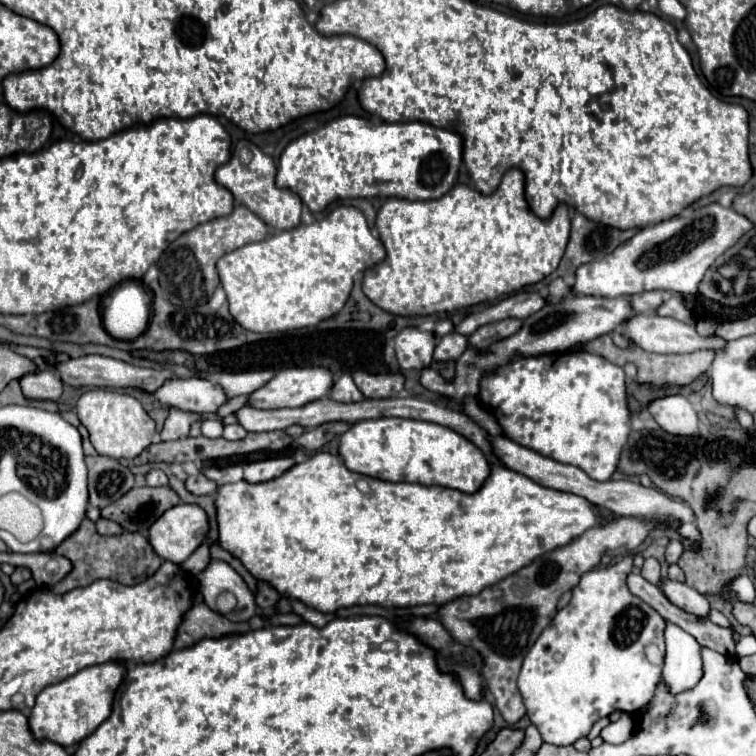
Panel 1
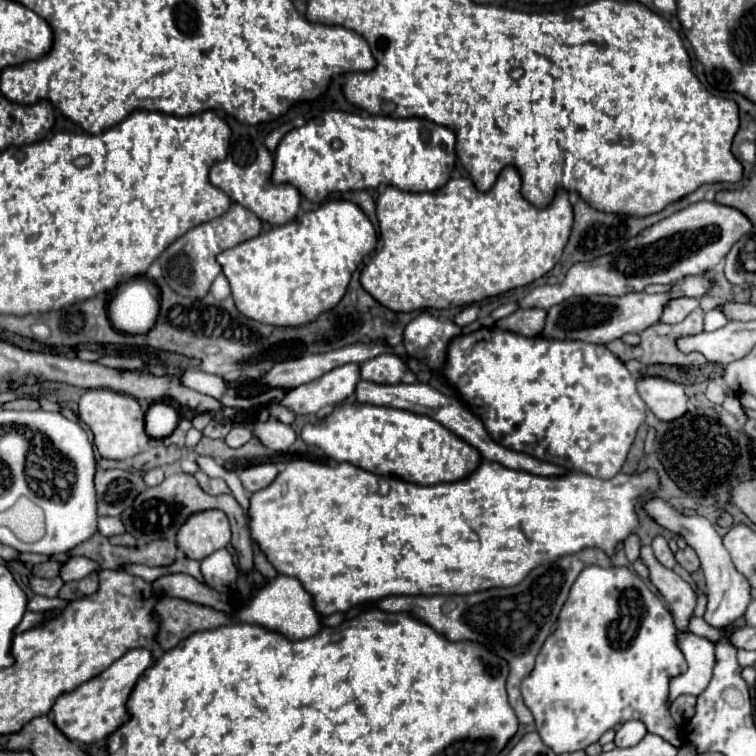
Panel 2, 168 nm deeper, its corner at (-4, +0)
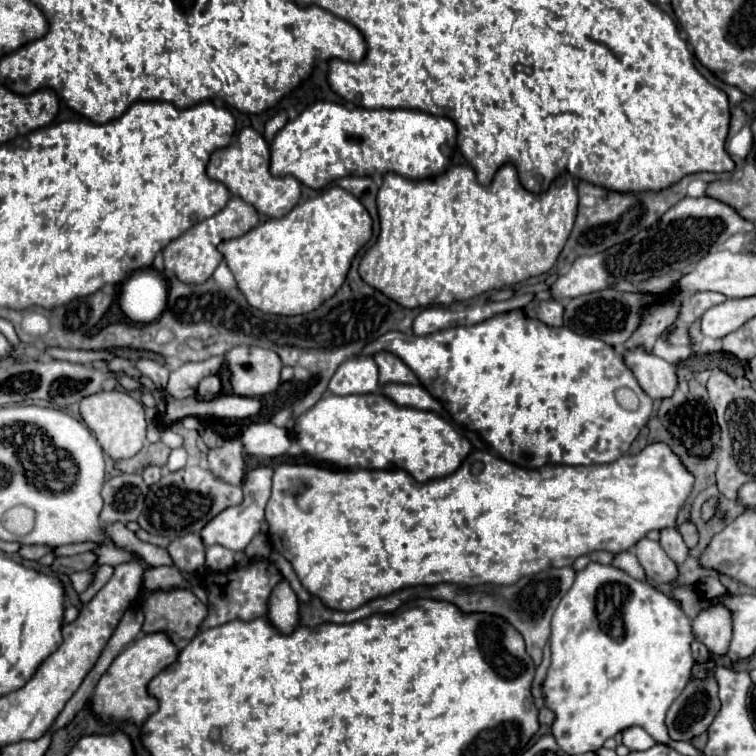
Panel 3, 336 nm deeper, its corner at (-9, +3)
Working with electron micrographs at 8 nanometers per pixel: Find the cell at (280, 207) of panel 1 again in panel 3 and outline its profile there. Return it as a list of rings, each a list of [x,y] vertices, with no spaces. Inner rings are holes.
[[[244,128],[232,146],[220,148],[210,156],[208,176],[212,180],[222,182],[232,196],[246,200],[258,212],[270,218],[282,218],[286,216],[286,212],[290,212],[290,208],[294,208],[300,202],[300,182],[294,176],[274,178],[268,166],[270,166],[270,148],[266,140],[254,128]]]

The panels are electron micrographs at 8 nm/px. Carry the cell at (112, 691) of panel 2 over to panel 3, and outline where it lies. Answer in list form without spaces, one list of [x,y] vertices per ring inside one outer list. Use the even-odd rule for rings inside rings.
[[[146,634],[144,638],[134,640],[134,644],[126,646],[110,664],[110,668],[104,672],[100,682],[96,684],[96,690],[90,698],[92,712],[104,722],[132,722],[142,724],[150,714],[158,710],[158,702],[148,694],[146,686],[148,682],[166,666],[170,666],[176,660],[176,646],[168,640],[166,634]]]

